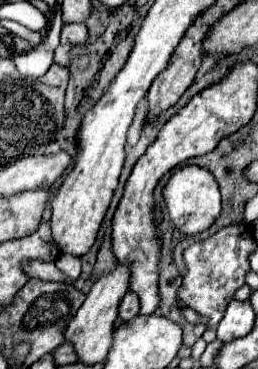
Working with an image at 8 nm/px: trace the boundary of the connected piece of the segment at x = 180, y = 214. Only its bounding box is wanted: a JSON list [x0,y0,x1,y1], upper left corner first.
[163,165,221,235]

